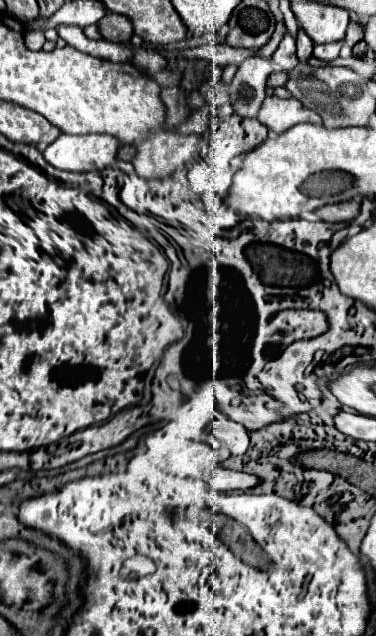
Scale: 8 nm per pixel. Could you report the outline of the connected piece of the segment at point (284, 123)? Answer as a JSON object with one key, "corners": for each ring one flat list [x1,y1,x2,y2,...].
{"corners":[[276,95,266,97,262,103,262,109,258,113,258,121,264,123,268,129,276,131,276,133,284,133,290,127,298,125,298,123,322,123,322,117,308,109,302,107,302,103,294,97,290,99,280,99]]}

